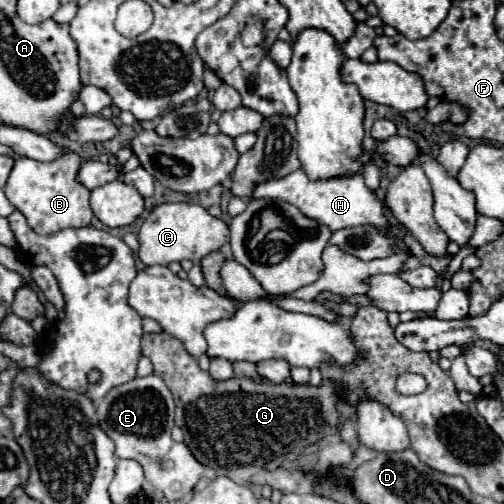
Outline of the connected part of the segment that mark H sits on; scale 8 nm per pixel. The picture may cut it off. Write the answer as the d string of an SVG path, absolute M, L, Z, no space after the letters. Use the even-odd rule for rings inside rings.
M297 169L295 173L279 179L279 181L271 179L267 183L257 185L253 197L269 197L269 199L289 201L291 205L301 209L301 213L305 213L307 217L327 225L331 231L345 229L345 227L359 227L359 225L371 225L373 229L379 229L379 231L385 231L391 227L391 223L385 215L383 203L379 201L375 191L371 191L365 185L363 175L309 181L307 175L303 173L303 169Z

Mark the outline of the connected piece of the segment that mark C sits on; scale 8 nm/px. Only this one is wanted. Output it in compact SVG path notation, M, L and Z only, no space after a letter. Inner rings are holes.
M165 203L149 213L137 237L141 241L137 255L145 265L169 265L183 259L199 263L205 255L219 251L227 243L229 227L223 219L209 215L207 209L197 203Z

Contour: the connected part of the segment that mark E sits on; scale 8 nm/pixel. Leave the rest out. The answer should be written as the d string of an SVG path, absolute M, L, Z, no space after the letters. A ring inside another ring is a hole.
M135 377L129 383L111 389L107 397L97 403L97 413L103 431L113 439L117 447L117 457L139 461L145 469L147 481L167 499L183 499L195 489L205 471L205 465L193 457L185 443L175 443L171 439L173 397L161 377Z

